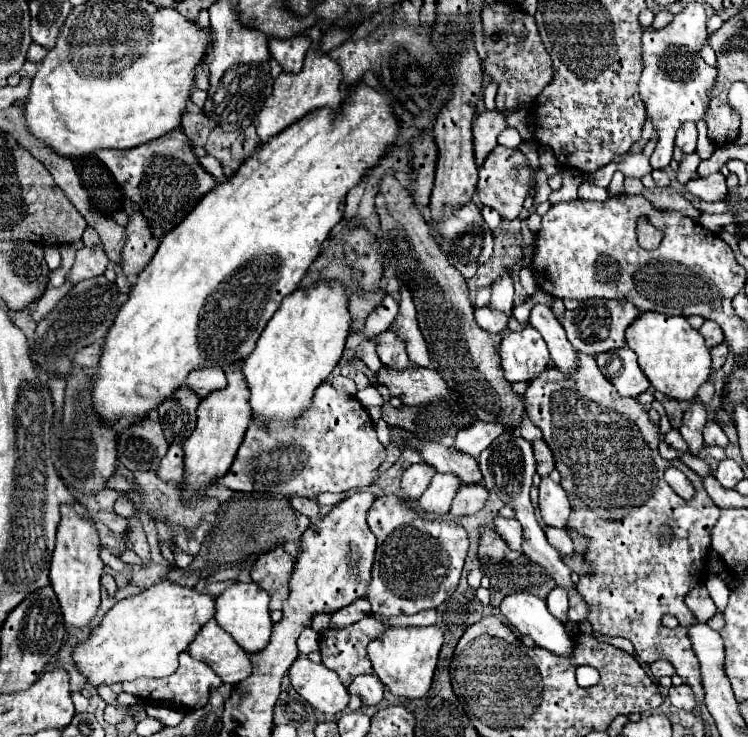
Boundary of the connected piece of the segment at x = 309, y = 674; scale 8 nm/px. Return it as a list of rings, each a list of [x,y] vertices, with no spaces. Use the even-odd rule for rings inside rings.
[[[298,656],[288,670],[290,682],[316,710],[324,714],[338,714],[346,708],[350,694],[340,682],[338,674],[324,664],[314,664],[306,656]]]

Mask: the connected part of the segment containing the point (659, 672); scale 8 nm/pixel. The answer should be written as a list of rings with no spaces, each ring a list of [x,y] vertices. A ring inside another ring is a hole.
[[[656,660],[656,662],[652,662],[652,664],[650,664],[650,672],[652,672],[656,678],[676,674],[676,672],[674,672],[674,668],[672,668],[672,664],[670,664],[670,662],[666,662],[666,660]]]

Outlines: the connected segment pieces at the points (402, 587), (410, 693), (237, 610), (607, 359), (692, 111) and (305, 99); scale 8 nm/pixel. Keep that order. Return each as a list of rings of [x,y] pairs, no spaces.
[[[380,496],[368,512],[368,526],[378,538],[366,594],[372,604],[372,614],[416,614],[440,606],[454,594],[468,552],[468,536],[460,524],[420,518],[402,498]]]
[[[438,626],[388,628],[368,644],[368,656],[380,682],[400,698],[424,698],[430,690],[444,634]]]
[[[236,582],[216,598],[216,622],[248,652],[260,652],[270,642],[272,620],[268,610],[268,594],[254,582]]]
[[[628,346],[598,354],[596,362],[600,372],[616,386],[620,396],[638,396],[650,386],[636,362],[636,354]]]
[[[688,2],[666,28],[652,28],[648,26],[642,32],[642,78],[638,82],[640,98],[646,104],[646,112],[652,118],[654,134],[656,134],[656,148],[650,156],[652,168],[666,168],[672,160],[674,150],[674,136],[682,122],[692,120],[698,122],[704,118],[710,98],[708,90],[716,82],[718,68],[710,66],[702,60],[700,48],[706,42],[706,22],[708,12],[706,4],[702,2]]]
[[[314,48],[308,50],[304,68],[298,74],[280,74],[278,80],[274,82],[272,94],[266,98],[260,114],[258,114],[258,126],[256,134],[260,142],[268,142],[270,138],[278,136],[282,130],[286,130],[290,124],[302,120],[306,114],[320,110],[320,108],[330,108],[332,112],[340,110],[342,106],[342,92],[340,92],[340,66],[322,52],[316,52]]]

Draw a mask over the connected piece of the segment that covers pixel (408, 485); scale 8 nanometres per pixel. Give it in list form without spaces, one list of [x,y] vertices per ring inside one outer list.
[[[412,464],[404,474],[402,474],[402,480],[400,480],[400,488],[402,488],[402,498],[404,500],[418,500],[420,494],[426,490],[426,486],[430,484],[432,476],[436,474],[436,470],[428,464]]]

